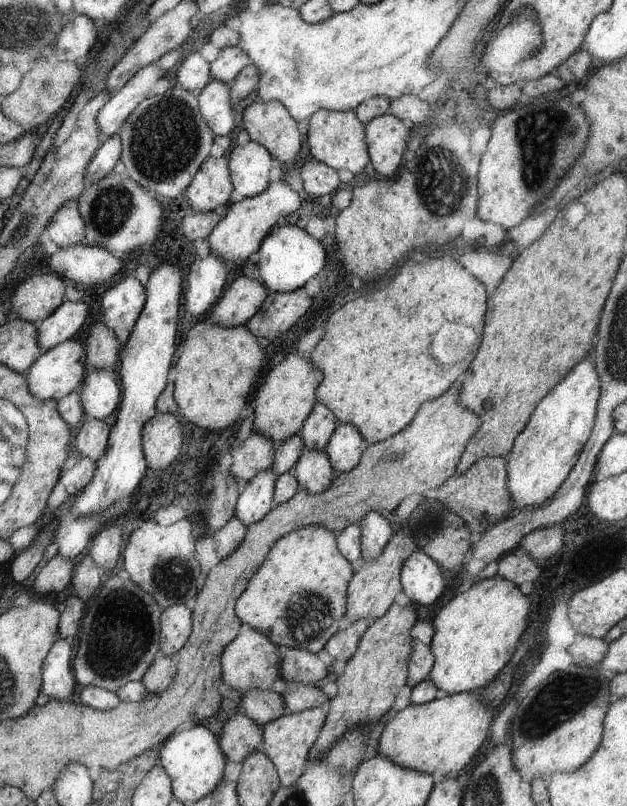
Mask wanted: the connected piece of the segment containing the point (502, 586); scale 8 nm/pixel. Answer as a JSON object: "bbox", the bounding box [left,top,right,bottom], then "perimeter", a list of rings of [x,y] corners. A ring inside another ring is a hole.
{"bbox":[412,576,530,705],"perimeter":[[[498,576],[484,579],[462,588],[436,614],[435,633],[429,646],[436,662],[431,680],[422,681],[412,689],[412,703],[421,705],[440,696],[481,691],[508,666],[530,616],[530,598],[518,587],[514,581]]]}

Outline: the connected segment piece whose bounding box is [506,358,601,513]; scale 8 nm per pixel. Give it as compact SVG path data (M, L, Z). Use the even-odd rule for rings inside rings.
M584 358L572 372L537 404L525 430L517 436L509 452L508 485L513 498L512 513L536 508L548 502L572 474L585 444L596 426L601 379L592 362Z

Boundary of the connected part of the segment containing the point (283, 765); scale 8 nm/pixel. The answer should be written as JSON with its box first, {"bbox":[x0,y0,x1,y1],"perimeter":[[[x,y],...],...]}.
{"bbox":[258,706,326,787],"perimeter":[[[324,706],[300,711],[297,713],[286,714],[275,721],[264,726],[264,742],[258,750],[265,753],[280,777],[282,787],[292,787],[305,772],[309,762],[309,752],[312,750],[314,743],[317,742],[318,735],[325,726],[326,712]]]}

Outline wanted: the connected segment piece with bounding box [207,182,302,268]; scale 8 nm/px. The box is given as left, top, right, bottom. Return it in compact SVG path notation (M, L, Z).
M273 182L264 192L255 197L246 197L241 202L231 203L227 207L227 214L214 227L214 230L207 236L211 250L222 257L235 268L242 266L250 254L254 254L261 246L267 235L272 234L270 228L274 228L280 218L286 218L294 214L300 208L300 196L288 188L284 182Z

